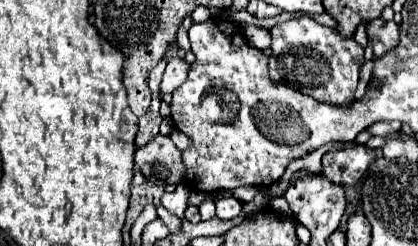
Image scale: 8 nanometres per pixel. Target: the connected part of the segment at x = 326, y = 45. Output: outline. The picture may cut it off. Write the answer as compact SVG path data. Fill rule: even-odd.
M303 16L271 28L271 48L269 74L275 82L283 82L319 102L332 105L346 106L355 99L363 48L353 38L341 40L333 28L321 26L313 18Z

